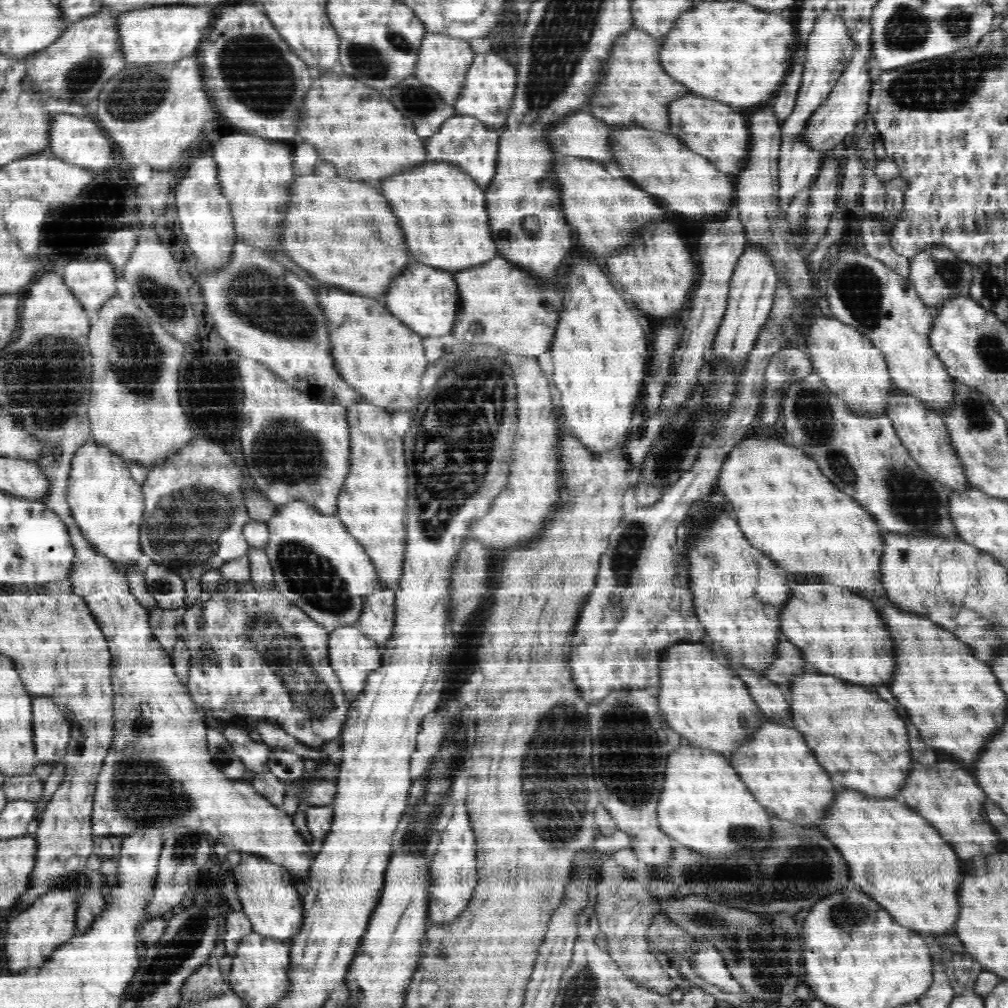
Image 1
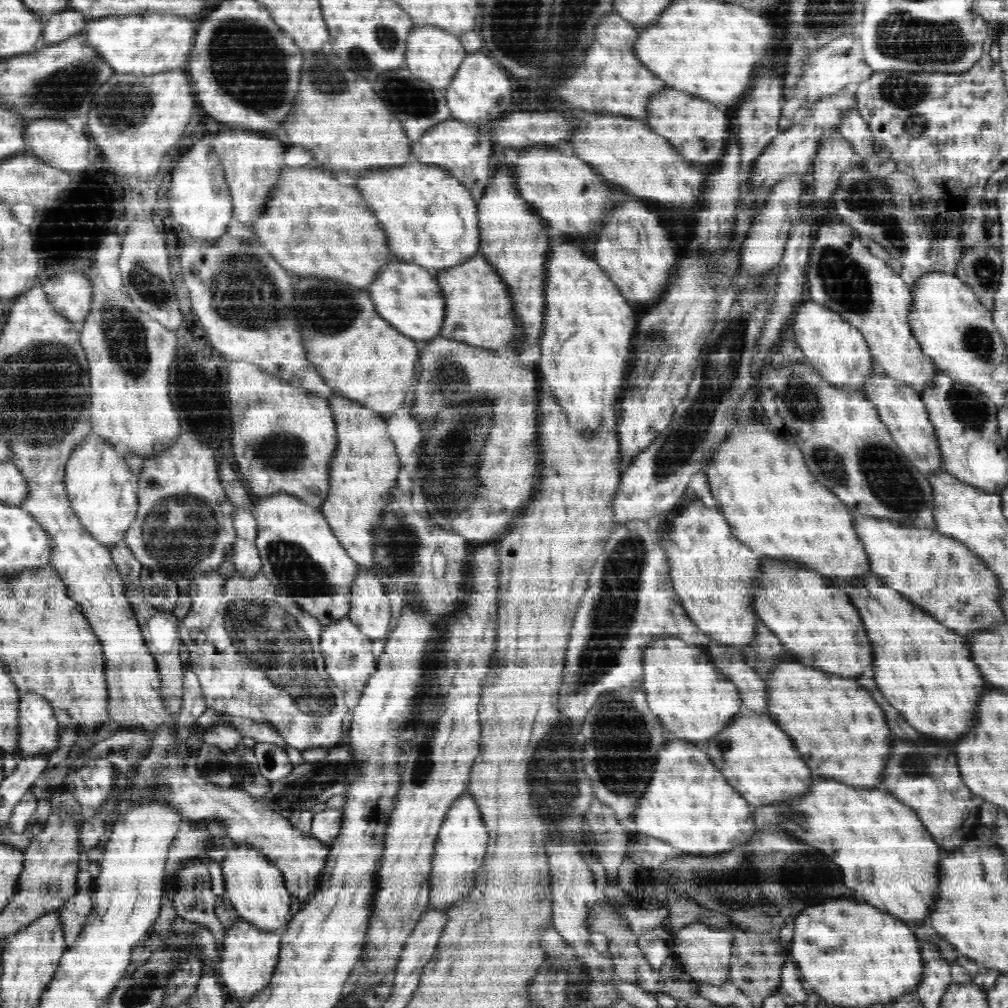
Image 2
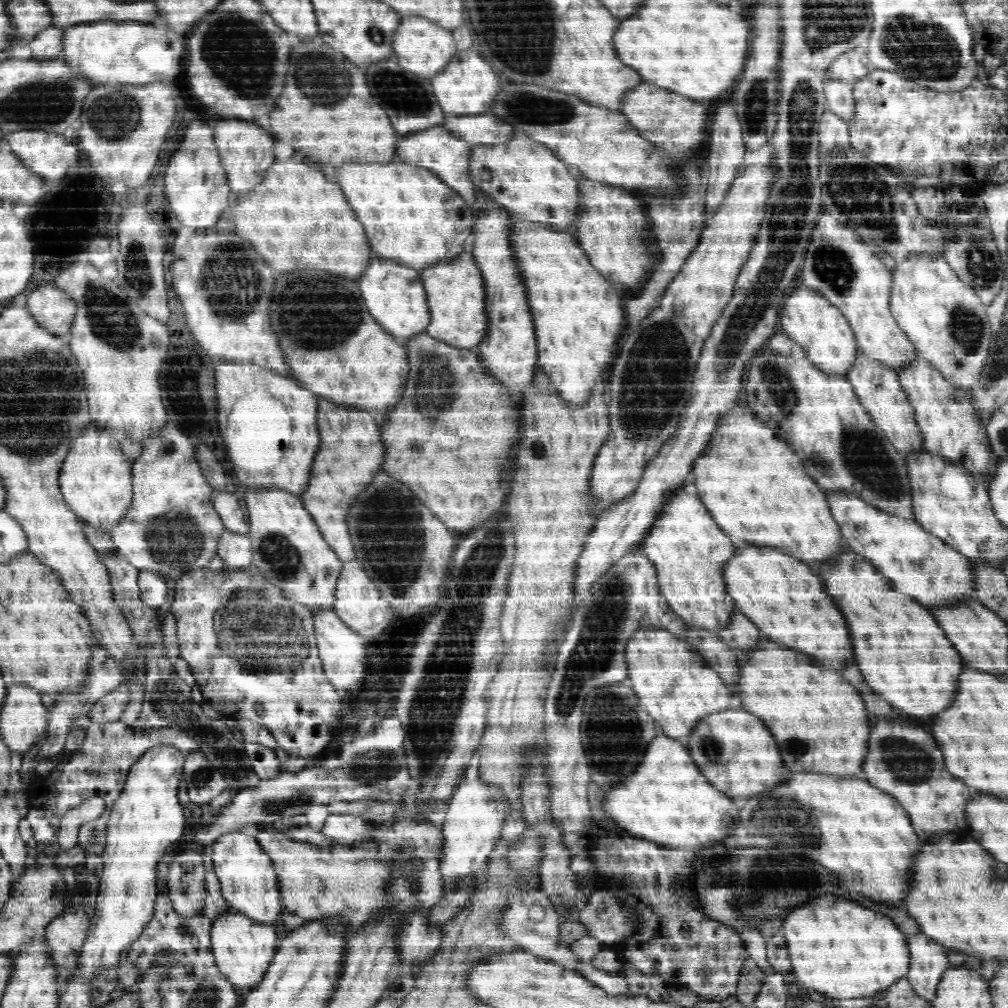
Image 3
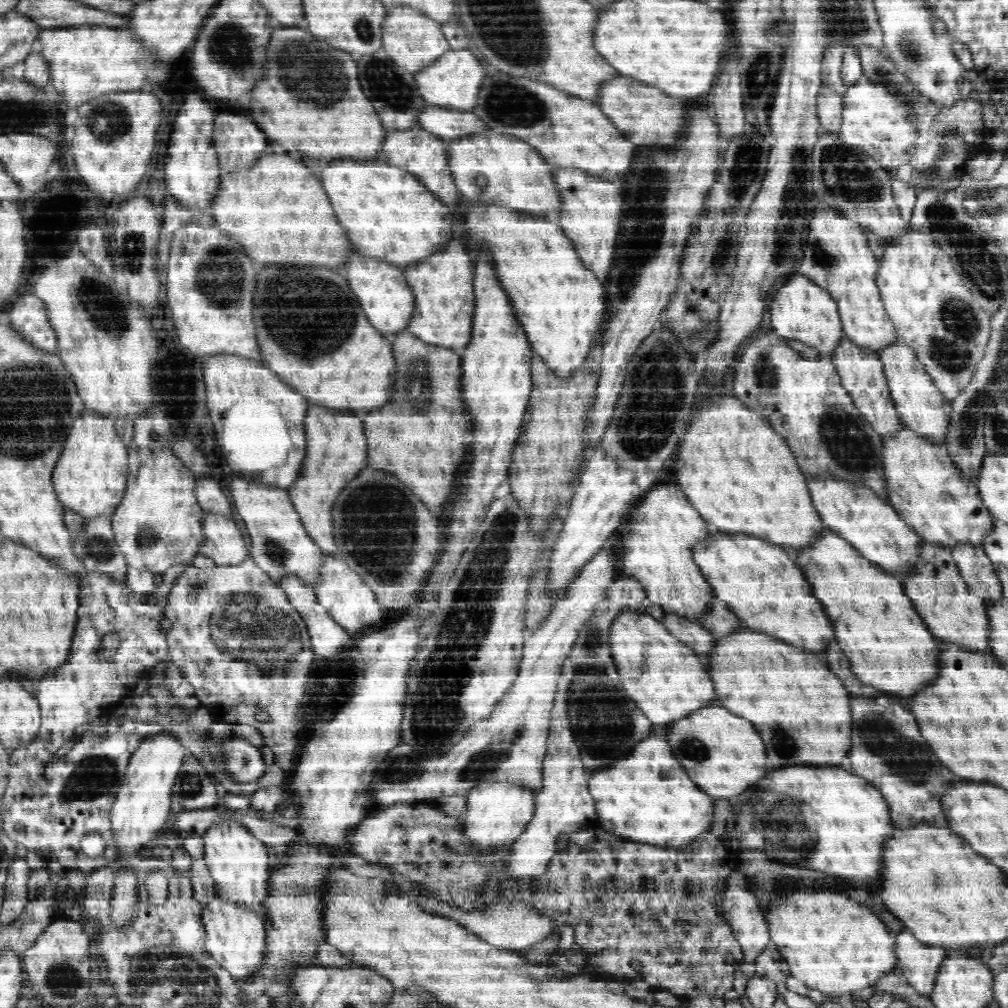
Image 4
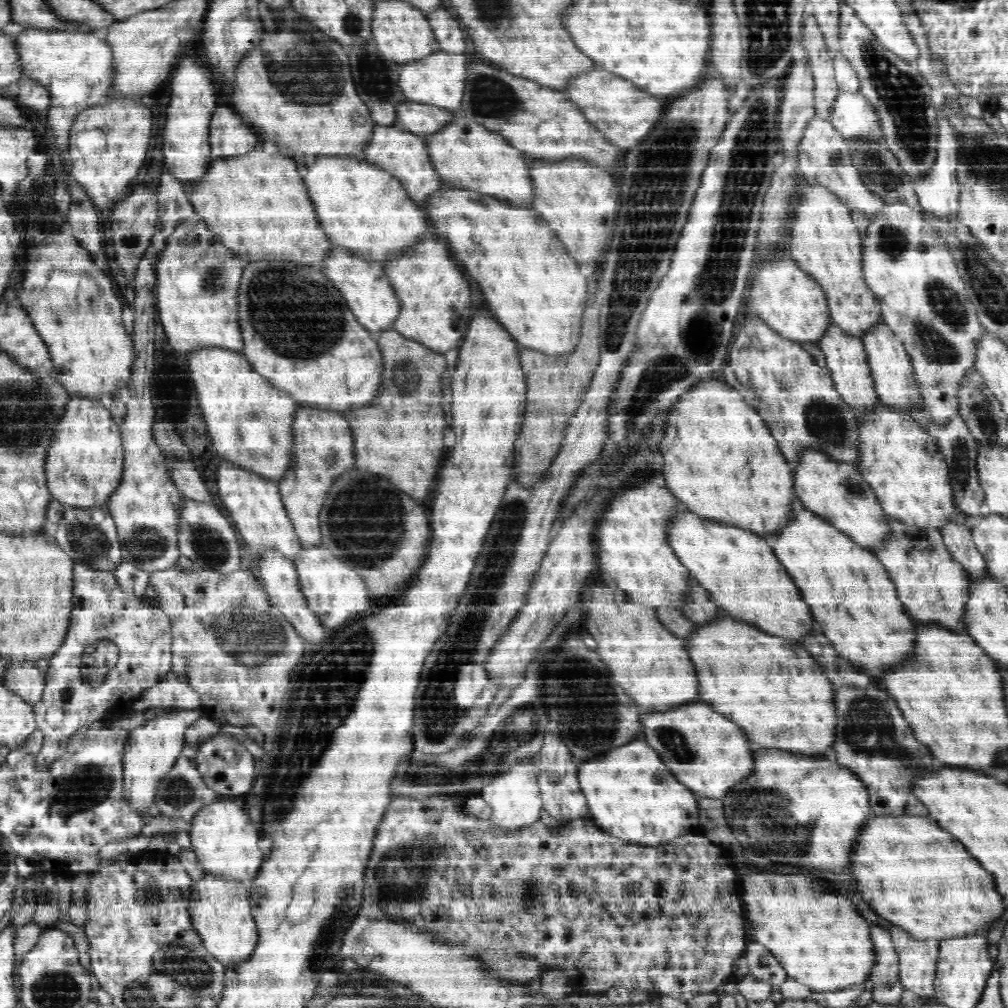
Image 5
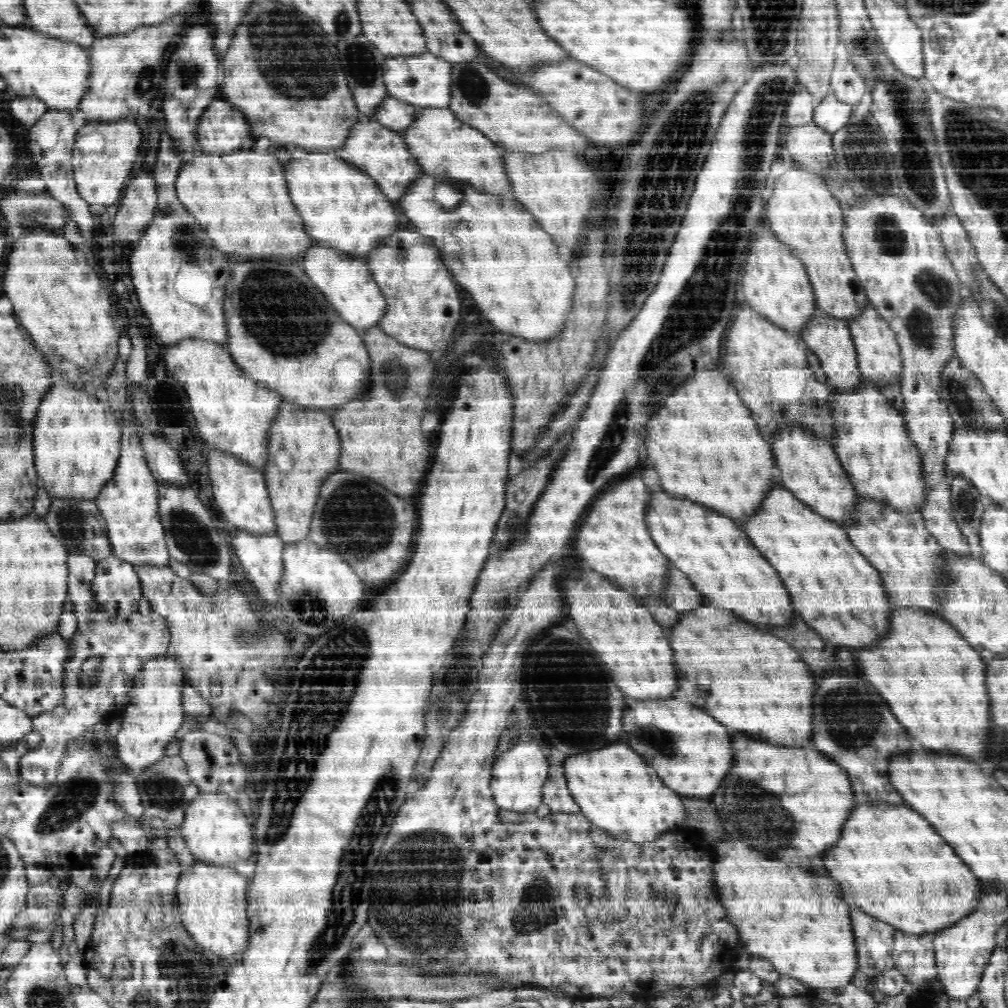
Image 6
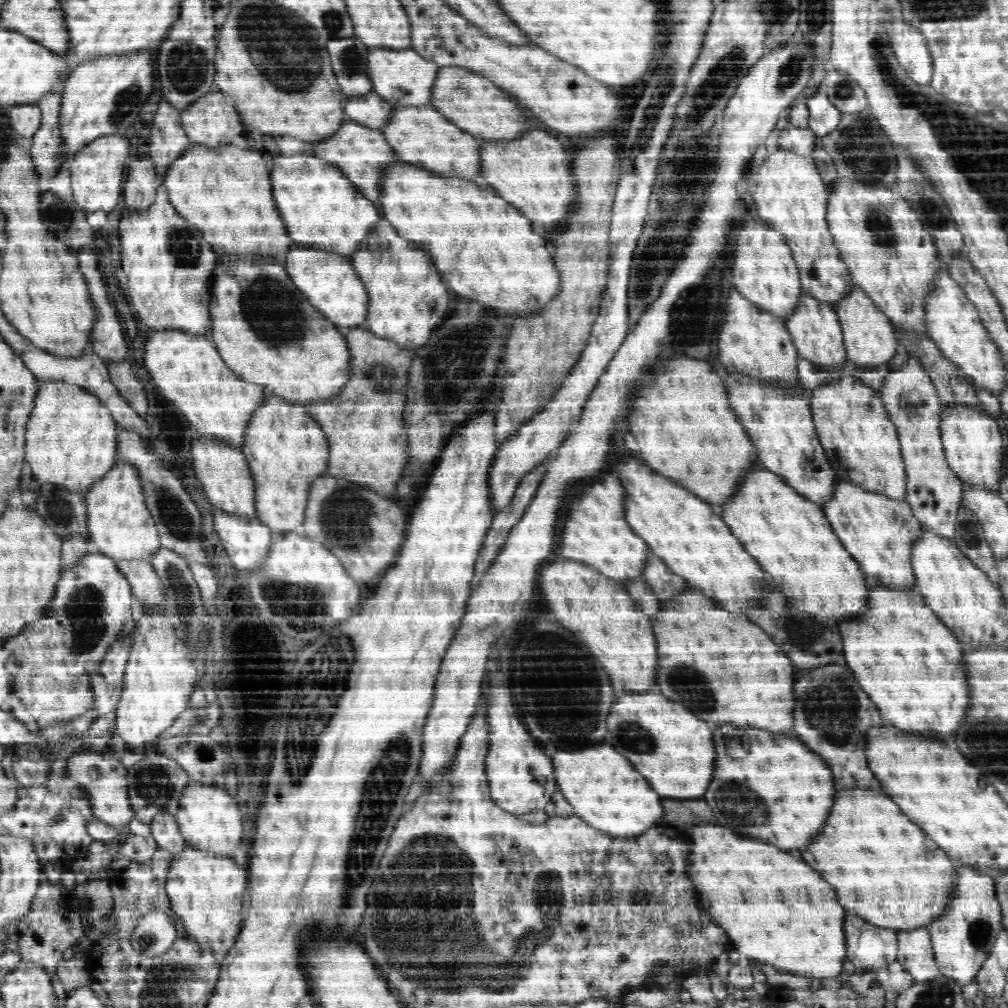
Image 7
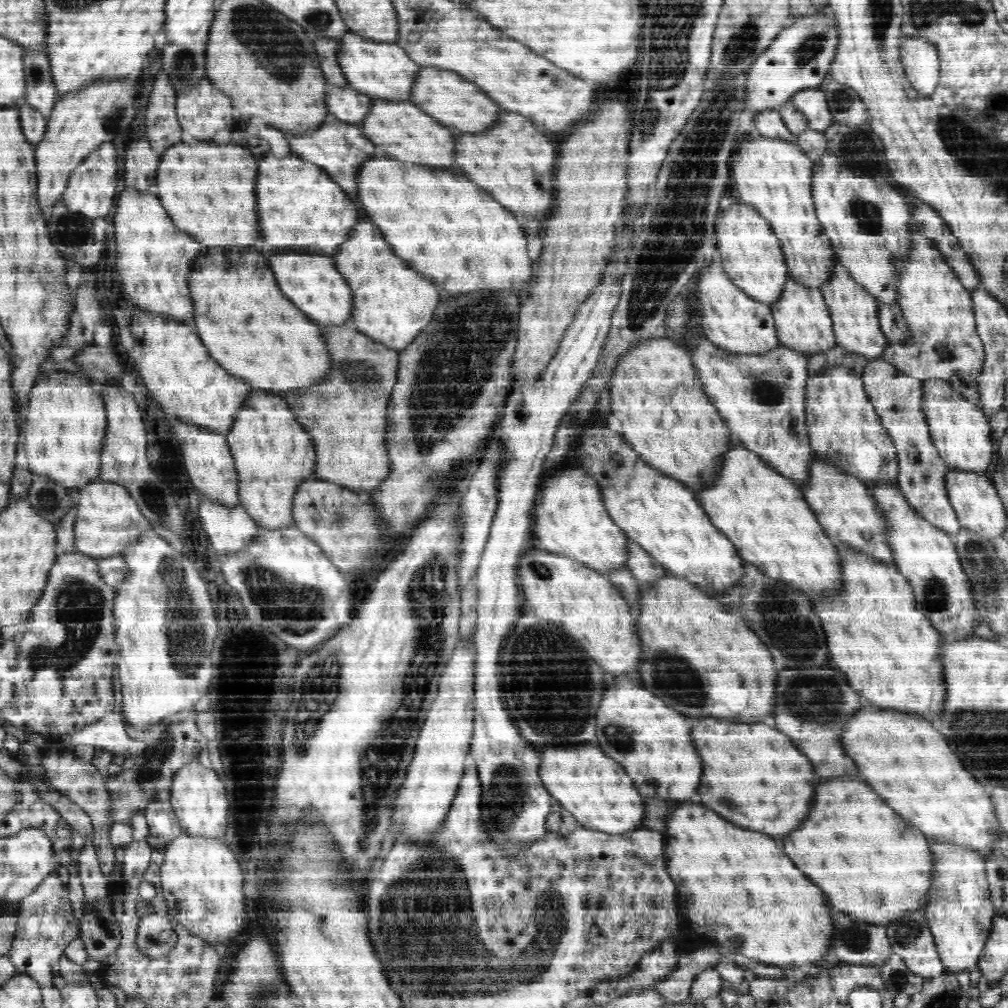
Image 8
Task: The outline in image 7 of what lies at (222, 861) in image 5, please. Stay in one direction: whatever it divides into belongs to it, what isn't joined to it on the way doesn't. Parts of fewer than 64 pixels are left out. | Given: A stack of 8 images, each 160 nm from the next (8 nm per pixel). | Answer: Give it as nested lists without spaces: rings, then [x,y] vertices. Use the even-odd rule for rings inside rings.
[[[192,780],[184,787],[183,793],[175,817],[186,844],[193,850],[230,856],[242,842],[242,816],[234,798],[220,785]]]

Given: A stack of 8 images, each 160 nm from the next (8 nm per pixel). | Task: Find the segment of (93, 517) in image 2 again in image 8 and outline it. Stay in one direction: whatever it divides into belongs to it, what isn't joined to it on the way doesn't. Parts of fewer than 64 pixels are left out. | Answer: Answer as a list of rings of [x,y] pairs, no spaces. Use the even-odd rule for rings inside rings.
[[[66,371],[42,375],[26,402],[22,433],[29,471],[34,475],[48,477],[69,490],[80,490],[98,479],[107,435],[107,409],[86,377]]]

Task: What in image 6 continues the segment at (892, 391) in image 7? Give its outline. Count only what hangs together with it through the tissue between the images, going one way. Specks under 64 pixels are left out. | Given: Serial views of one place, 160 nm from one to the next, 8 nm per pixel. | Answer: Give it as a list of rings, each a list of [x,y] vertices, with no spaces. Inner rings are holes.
[[[900,195],[857,196],[855,203],[855,206],[843,212],[844,218],[848,218],[848,222],[845,220],[844,228],[846,249],[856,277],[859,278],[860,285],[868,295],[870,306],[874,306],[882,319],[888,322],[895,332],[901,350],[903,372],[898,387],[902,392],[904,406],[900,411],[906,417],[906,425],[912,441],[922,451],[926,483],[928,483],[926,506],[920,510],[920,514],[923,516],[928,532],[931,532],[944,549],[959,558],[972,558],[972,548],[968,538],[964,537],[962,529],[956,524],[952,514],[952,495],[949,489],[953,475],[946,469],[945,458],[949,453],[949,442],[956,426],[951,412],[940,397],[942,370],[952,358],[956,358],[954,345],[957,331],[956,316],[959,315],[958,310],[962,308],[963,300],[959,274],[952,262],[948,261],[947,250],[934,221],[924,218],[923,213],[915,205],[904,200],[904,197]]]

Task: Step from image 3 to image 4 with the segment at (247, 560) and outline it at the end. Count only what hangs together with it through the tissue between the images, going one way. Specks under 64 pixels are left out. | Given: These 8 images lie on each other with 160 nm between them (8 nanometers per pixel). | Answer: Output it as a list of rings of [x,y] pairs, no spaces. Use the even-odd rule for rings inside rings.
[[[206,513],[203,535],[205,541],[200,553],[215,561],[216,566],[235,565],[249,556],[242,530],[232,517]]]

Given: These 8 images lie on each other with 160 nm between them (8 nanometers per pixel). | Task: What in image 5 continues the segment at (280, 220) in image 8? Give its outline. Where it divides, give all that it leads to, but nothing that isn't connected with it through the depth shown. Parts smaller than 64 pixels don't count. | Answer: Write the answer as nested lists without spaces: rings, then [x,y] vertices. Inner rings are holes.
[[[354,156],[316,157],[312,165],[308,165],[304,182],[308,182],[308,192],[312,192],[312,200],[316,200],[316,212],[320,212],[320,220],[326,224],[328,236],[332,236],[332,244],[340,244],[344,248],[354,248],[352,254],[362,256],[364,260],[392,260],[400,256],[400,250],[412,244],[422,242],[422,234],[426,234],[426,214],[410,195],[402,181],[379,165],[372,164]]]

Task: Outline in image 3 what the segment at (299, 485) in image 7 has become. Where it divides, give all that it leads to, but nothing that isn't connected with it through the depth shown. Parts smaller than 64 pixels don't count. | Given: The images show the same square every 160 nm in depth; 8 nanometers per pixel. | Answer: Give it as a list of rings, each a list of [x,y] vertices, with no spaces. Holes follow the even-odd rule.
[[[330,399],[319,400],[319,431],[322,432],[323,444],[313,464],[307,494],[300,497],[328,544],[344,562],[356,560],[355,543],[352,544],[348,530],[350,508],[356,504],[360,492],[383,472],[387,462],[387,443],[376,420],[379,420],[378,416],[371,411]]]

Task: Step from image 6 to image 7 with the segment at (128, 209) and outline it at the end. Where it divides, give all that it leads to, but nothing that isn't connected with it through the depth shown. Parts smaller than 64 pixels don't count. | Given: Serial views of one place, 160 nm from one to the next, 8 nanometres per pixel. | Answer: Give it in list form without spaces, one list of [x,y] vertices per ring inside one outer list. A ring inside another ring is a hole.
[[[151,158],[133,159],[128,164],[128,177],[124,184],[124,202],[126,208],[133,211],[129,214],[138,214],[138,212],[144,212],[147,210],[154,199],[156,198],[156,190],[162,186],[163,180],[160,180],[156,170],[154,170],[154,163]]]

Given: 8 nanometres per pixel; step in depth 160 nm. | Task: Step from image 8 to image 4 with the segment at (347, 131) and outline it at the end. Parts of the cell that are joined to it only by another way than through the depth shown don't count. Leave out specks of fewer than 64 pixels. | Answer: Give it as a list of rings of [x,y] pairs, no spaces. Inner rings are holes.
[[[414,126],[414,128],[405,131],[387,132],[379,159],[414,173],[431,192],[436,193],[442,201],[446,201],[447,204],[454,207],[463,200],[464,196],[456,187],[455,177],[450,171],[448,148],[450,148],[450,143],[447,140],[434,136],[419,126]]]

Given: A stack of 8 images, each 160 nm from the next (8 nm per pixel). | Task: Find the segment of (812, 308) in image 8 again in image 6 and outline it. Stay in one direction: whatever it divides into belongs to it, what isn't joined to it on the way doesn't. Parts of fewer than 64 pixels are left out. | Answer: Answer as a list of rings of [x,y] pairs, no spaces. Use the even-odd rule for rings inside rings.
[[[816,311],[811,322],[800,334],[801,339],[807,344],[807,348],[818,357],[822,370],[827,376],[828,385],[840,394],[851,395],[852,392],[864,386],[851,329],[844,320],[833,319],[832,316]]]

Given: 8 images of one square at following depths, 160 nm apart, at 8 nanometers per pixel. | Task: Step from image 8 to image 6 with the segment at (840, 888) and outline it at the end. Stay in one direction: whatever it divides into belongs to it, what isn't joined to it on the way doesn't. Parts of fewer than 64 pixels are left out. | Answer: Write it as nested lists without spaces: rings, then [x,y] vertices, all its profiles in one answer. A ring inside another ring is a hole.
[[[860,804],[860,808],[856,808],[856,816],[848,820],[848,828],[844,828],[844,840],[840,840],[840,844],[836,844],[836,848],[824,856],[822,864],[830,878],[840,884],[848,906],[858,906],[862,912],[910,935],[934,934],[964,920],[978,908],[982,898],[980,878],[938,834],[912,808],[884,808],[884,804],[876,804],[876,808],[864,808],[864,804]]]

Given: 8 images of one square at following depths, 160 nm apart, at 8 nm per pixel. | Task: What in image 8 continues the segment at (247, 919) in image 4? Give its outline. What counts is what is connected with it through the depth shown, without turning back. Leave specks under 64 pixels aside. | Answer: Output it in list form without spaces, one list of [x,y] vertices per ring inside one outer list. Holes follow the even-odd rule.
[[[183,832],[165,846],[164,856],[160,877],[168,904],[165,915],[210,944],[241,936],[248,919],[244,916],[249,916],[242,888],[244,876],[224,839],[197,838]]]

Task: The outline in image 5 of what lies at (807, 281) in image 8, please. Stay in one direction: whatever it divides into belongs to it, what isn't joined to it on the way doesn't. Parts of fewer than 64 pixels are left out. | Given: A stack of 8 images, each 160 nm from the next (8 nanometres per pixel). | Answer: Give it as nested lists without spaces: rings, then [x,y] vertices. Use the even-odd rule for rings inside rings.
[[[806,183],[802,190],[802,198],[796,208],[796,222],[792,223],[792,240],[788,245],[788,254],[801,271],[808,273],[827,295],[827,305],[831,311],[831,322],[840,327],[846,334],[858,339],[866,336],[870,330],[883,324],[883,314],[879,297],[868,289],[864,281],[865,250],[863,239],[858,228],[850,218],[850,207],[824,187]]]

